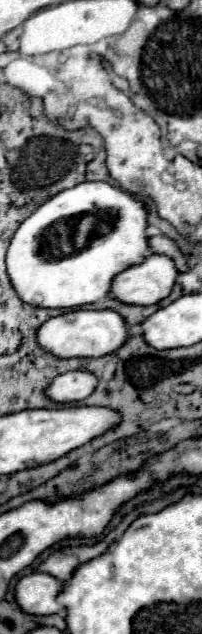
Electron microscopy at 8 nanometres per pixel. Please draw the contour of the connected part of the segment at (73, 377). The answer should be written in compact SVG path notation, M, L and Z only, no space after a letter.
M69 371L55 377L55 381L47 385L45 395L55 403L73 403L89 397L95 387L97 387L95 375L87 371Z

